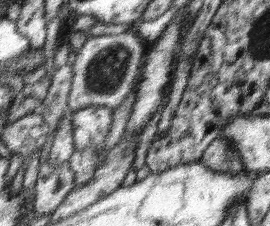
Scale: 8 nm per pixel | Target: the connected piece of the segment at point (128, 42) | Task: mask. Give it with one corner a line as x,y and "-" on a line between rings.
136,30
120,35
89,37
75,61
75,83
69,99
69,113
87,107
120,107
126,97
138,89
143,65
148,57
149,44

